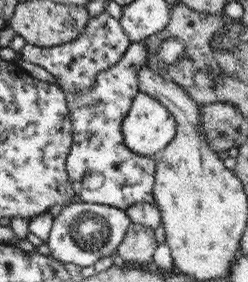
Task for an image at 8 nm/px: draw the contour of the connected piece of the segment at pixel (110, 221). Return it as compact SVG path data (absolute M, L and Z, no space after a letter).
M79 200L64 204L58 216L52 218L49 237L44 244L49 248L49 256L57 262L91 266L99 258L111 257L130 226L125 212L102 204L86 203Z

